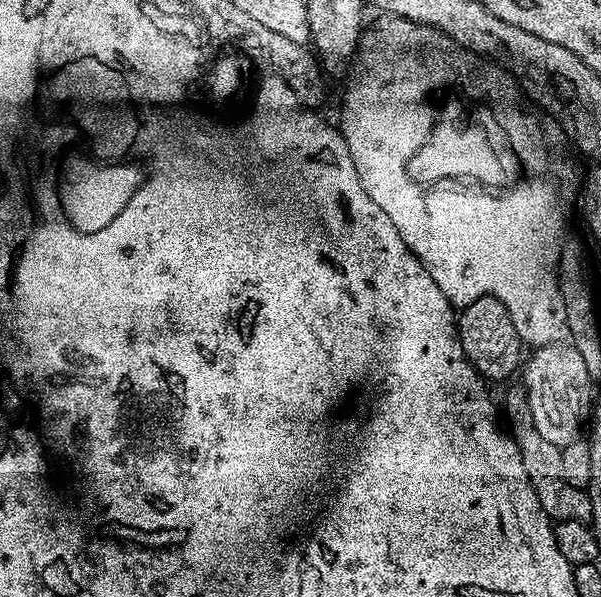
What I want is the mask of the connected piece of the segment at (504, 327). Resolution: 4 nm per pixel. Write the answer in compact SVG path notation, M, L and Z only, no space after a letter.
M491 296L476 298L476 302L457 313L456 319L460 346L470 365L483 380L506 380L513 372L515 375L519 371L524 360L524 345L516 334L516 326L512 326L512 320L499 300Z

